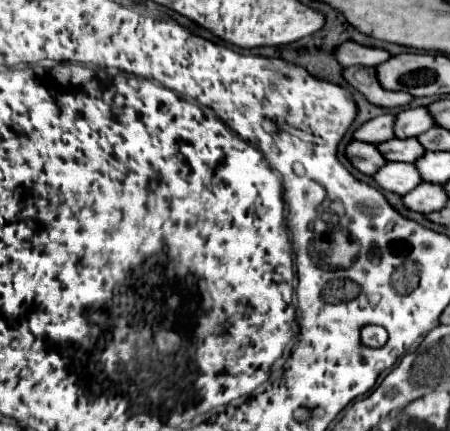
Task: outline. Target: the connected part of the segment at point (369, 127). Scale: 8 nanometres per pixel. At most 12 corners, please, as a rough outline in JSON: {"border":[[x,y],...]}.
{"border":[[379,115],[355,129],[353,139],[373,145],[393,137],[393,115]]}

